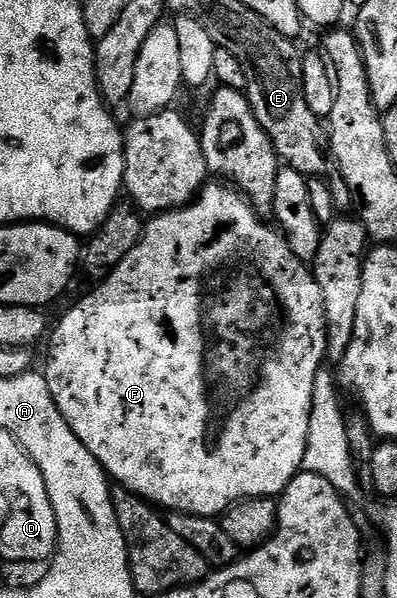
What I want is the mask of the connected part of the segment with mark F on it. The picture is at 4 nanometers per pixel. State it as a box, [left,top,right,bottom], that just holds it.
[44,182,326,518]

